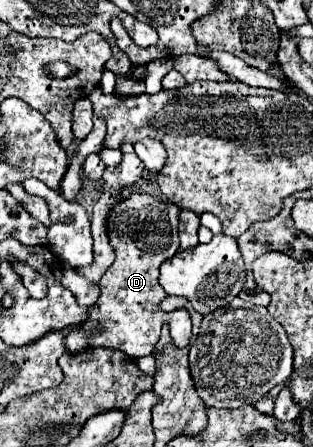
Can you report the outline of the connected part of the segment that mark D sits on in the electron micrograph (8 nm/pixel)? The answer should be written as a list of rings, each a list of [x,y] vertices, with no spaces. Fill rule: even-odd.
[[[130,193],[130,197],[118,201],[108,215],[108,239],[114,247],[116,259],[100,279],[100,297],[96,305],[90,307],[90,315],[82,329],[88,333],[90,347],[106,347],[106,349],[120,349],[128,357],[138,359],[150,355],[154,345],[160,339],[160,329],[166,321],[166,313],[158,309],[158,303],[166,297],[166,291],[158,283],[158,267],[176,255],[180,241],[178,241],[178,215],[180,209],[172,201],[160,201],[146,193]]]

